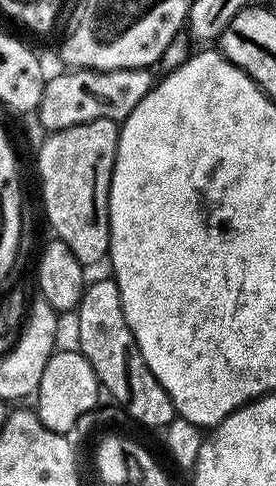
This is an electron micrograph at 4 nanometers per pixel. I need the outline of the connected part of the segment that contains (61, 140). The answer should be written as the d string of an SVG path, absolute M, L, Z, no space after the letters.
M95 119L75 127L49 133L37 153L37 173L41 176L41 197L45 200L45 217L54 229L56 240L71 247L71 255L86 267L104 262L109 255L109 188L113 178L113 164L117 158L117 140L121 130L111 119Z

